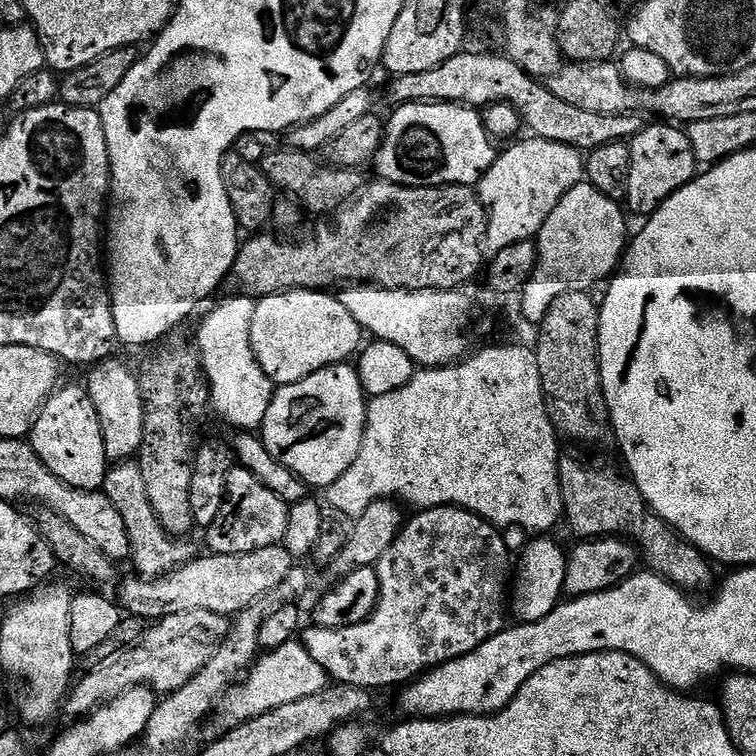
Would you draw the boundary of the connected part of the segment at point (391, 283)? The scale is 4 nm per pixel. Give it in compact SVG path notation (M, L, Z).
M379 178L373 179L373 184L365 183L363 187L361 187L360 191L356 193L355 196L352 197L351 200L347 200L344 205L342 205L338 211L334 214L329 215L327 218L321 219L324 220L321 224L316 224L312 228L312 233L308 236L308 241L304 240L275 240L272 236L264 236L265 234L256 234L251 238L245 239L243 243L241 243L240 248L236 251L236 261L234 262L234 266L228 272L228 278L226 281L227 287L232 287L231 290L235 295L238 296L250 296L253 298L259 298L262 296L273 296L274 294L278 294L279 292L293 292L296 288L314 288L317 290L332 290L335 289L335 284L339 282L339 280L348 280L349 285L355 286L358 284L371 284L377 288L388 288L388 289L399 289L406 292L422 292L428 289L435 290L456 290L461 286L460 284L464 284L467 280L472 280L476 276L476 271L481 271L482 265L485 263L486 255L484 256L484 252L486 253L486 237L488 235L488 214L484 211L484 204L481 203L479 195L471 187L465 186L463 184L451 184L450 186L446 186L445 188L403 188L402 186L398 186L397 184L391 184L390 182L386 182L385 180L381 180Z

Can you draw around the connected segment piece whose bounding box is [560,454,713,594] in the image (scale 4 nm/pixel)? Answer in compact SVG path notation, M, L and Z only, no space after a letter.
M561 455L560 493L564 503L563 519L566 524L568 520L576 538L595 540L616 538L623 534L638 545L643 559L644 556L648 559L647 567L656 575L670 581L676 588L689 594L704 592L708 587L711 589L713 565L704 553L677 536L672 527L648 507L635 482L623 471L620 472L615 472L612 468L595 468L576 456Z

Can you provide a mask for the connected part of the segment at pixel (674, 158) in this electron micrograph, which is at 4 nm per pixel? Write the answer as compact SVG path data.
M652 122L633 136L630 141L632 169L628 175L626 208L639 218L647 218L660 208L660 203L670 198L682 186L698 175L694 146L690 146L687 131L668 122Z

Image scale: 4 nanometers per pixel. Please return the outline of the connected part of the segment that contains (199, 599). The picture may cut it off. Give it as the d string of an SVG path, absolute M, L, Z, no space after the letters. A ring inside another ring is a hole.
M279 544L241 556L202 556L165 576L135 578L124 585L121 583L119 607L127 615L138 616L145 622L163 620L170 614L186 614L186 610L210 610L232 618L274 590L274 586L278 586L278 582L282 582L282 578L286 578L294 567L294 557Z

